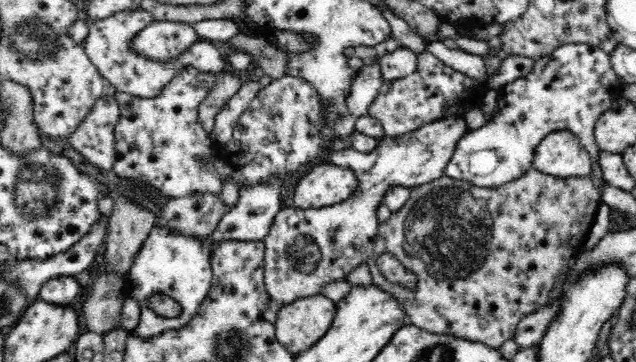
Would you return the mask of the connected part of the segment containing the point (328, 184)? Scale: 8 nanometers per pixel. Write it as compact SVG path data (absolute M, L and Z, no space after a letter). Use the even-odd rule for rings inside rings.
M321 162L298 182L294 204L301 209L332 206L349 199L359 184L352 169Z

